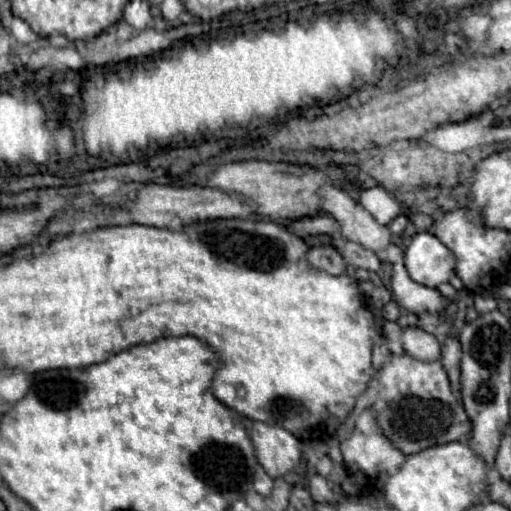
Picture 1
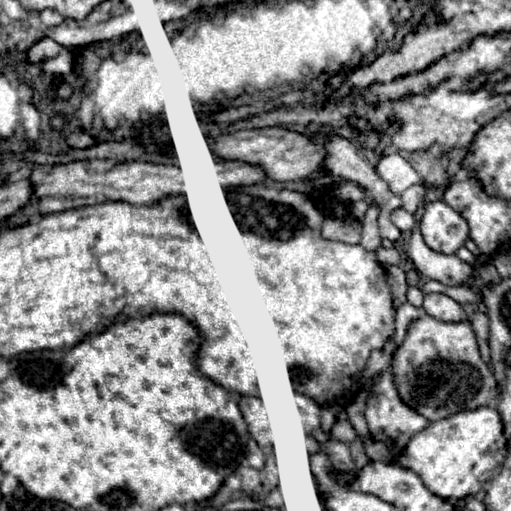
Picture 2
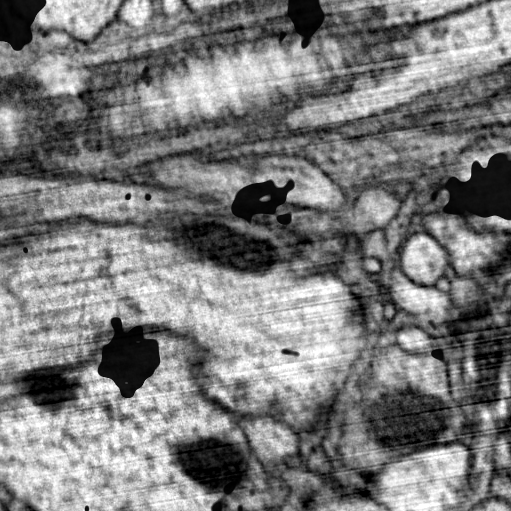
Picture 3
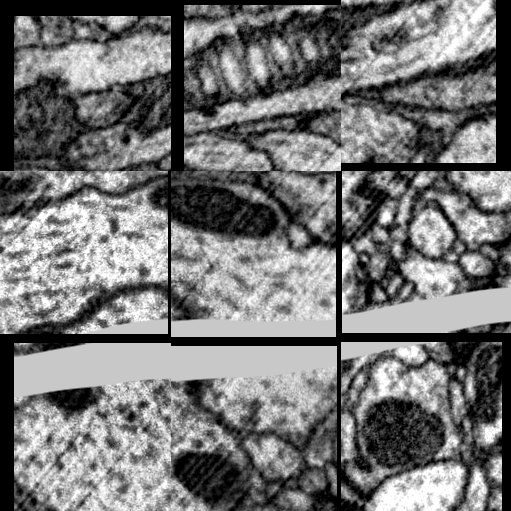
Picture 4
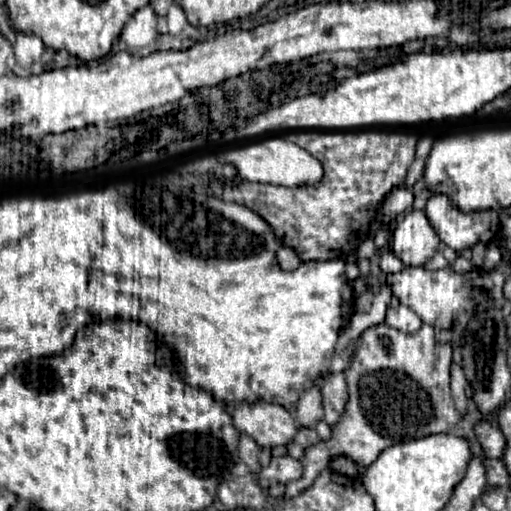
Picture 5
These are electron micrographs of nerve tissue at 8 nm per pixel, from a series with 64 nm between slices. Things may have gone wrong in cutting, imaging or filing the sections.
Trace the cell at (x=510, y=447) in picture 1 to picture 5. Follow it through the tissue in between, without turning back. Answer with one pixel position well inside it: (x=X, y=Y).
(x=493, y=440)

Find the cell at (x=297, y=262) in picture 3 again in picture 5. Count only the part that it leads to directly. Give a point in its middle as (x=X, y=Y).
(x=289, y=261)

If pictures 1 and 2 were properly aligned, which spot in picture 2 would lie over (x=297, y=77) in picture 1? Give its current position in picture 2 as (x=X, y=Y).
(x=324, y=43)

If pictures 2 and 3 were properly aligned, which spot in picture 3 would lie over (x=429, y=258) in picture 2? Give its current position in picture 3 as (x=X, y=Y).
(x=409, y=291)

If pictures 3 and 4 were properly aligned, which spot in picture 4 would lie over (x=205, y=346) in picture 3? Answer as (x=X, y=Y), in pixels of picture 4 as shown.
(x=205, y=307)

